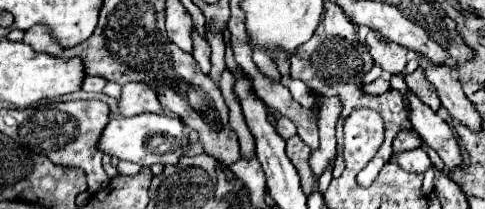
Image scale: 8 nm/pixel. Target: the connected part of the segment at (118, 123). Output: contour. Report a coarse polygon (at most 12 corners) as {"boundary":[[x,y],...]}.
{"boundary":[[114,117],[104,153],[150,167],[180,161],[188,135],[178,117]]}

